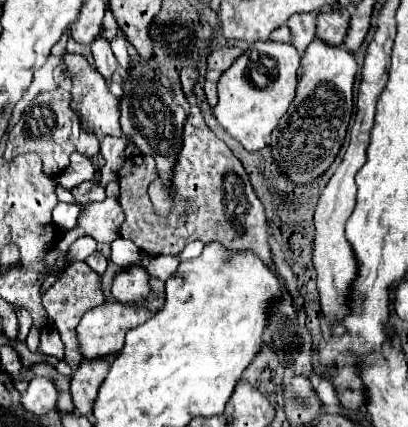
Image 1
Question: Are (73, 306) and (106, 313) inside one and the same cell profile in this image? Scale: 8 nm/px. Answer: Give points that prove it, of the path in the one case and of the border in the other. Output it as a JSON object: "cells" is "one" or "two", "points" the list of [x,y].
{"cells":"two","points":[[82,360],[81,353],[78,351],[76,327],[85,315],[85,312],[100,306],[104,302]]}

